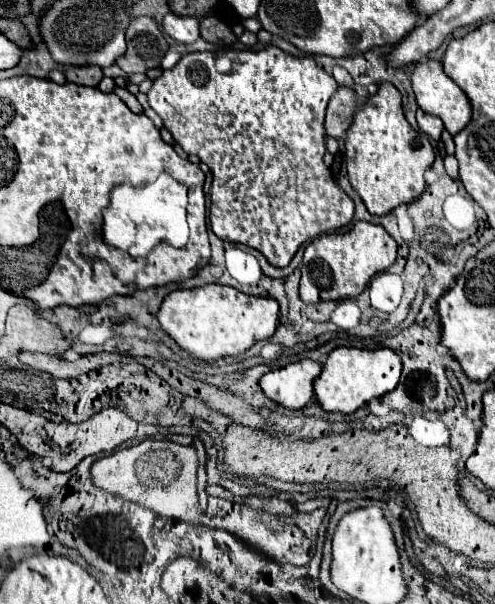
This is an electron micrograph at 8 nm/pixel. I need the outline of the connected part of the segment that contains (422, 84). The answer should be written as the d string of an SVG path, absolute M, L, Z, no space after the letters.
M423 61L423 63L417 63L413 73L411 73L411 83L413 83L413 93L415 93L415 99L417 99L417 105L439 117L445 125L445 129L451 133L451 135L457 135L469 121L471 121L471 103L469 103L469 97L459 89L459 85L455 81L451 81L451 77L447 77L443 73L443 67L439 61Z

